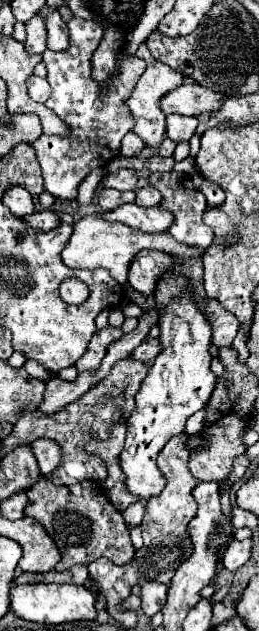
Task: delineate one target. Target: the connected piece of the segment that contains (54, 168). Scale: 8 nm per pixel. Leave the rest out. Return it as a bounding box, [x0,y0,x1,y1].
[33,17,145,201]

